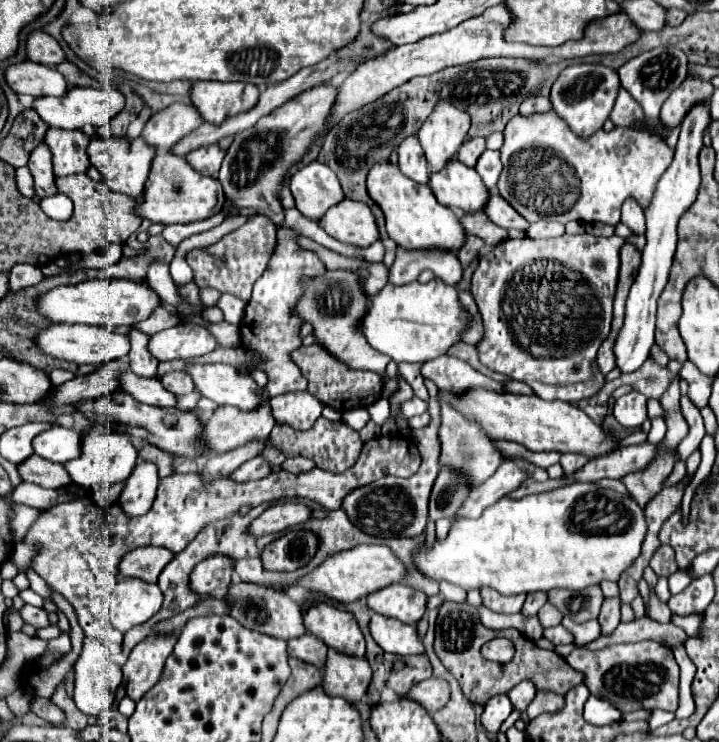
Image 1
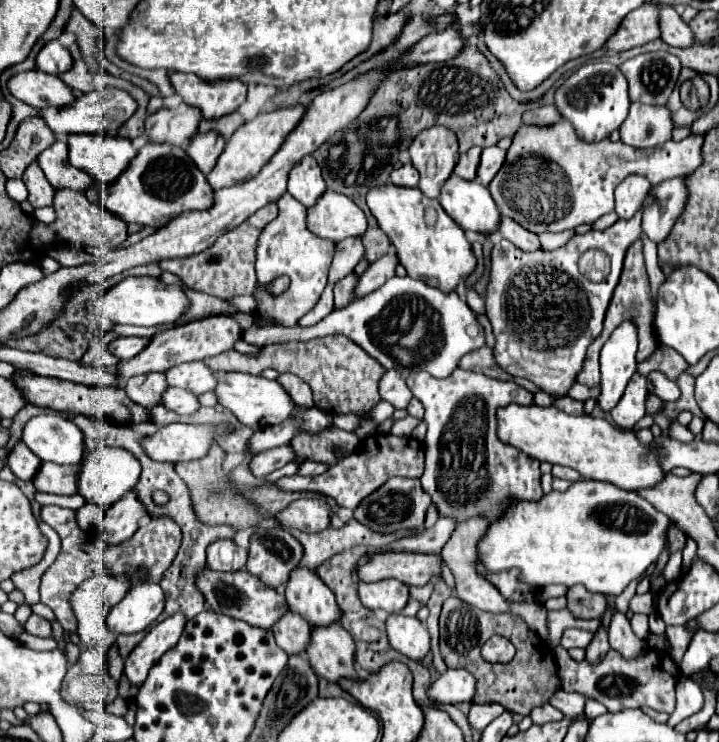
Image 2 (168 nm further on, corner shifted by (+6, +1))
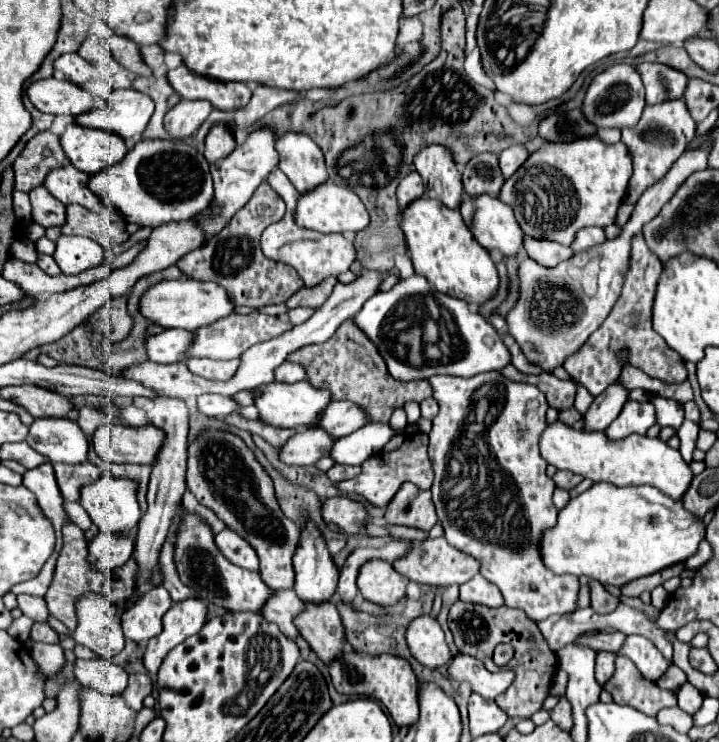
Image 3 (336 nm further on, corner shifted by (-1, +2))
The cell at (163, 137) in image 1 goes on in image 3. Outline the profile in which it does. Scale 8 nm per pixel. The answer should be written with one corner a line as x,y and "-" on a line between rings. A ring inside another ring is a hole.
183,99
173,109
167,111
165,129
169,131
171,137
185,139
185,137
193,135
203,125
203,121
209,117
211,111
213,111
211,103

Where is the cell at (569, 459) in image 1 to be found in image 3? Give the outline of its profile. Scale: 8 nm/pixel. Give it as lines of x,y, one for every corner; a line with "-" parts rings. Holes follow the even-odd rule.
557,471
557,473
553,475
553,481
555,481
557,487
571,491
571,489
573,489
575,485
579,485
583,479
581,479
581,475
573,475
571,471

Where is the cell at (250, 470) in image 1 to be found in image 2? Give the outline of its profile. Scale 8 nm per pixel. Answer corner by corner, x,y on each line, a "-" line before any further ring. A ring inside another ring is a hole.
278,446
278,448
270,448
266,452
260,452
252,458
250,462
250,472
256,478
264,478
266,474
282,468
284,464
294,460
294,452
290,446

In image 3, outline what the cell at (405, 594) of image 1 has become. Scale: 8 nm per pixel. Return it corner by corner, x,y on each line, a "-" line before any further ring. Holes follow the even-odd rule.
369,559
361,565
357,575
357,587
361,595
381,607
391,607
405,597
409,579
399,575
385,559

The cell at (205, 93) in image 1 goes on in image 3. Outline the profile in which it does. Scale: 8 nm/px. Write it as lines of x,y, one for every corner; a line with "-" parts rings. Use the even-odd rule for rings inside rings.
185,65
169,71
169,83
183,99
205,99
219,111
235,111
245,107
251,91
245,83
221,83
189,71

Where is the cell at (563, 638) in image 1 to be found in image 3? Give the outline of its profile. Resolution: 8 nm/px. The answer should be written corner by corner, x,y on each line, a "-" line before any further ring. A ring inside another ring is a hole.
621,631
615,633
589,633
583,637
577,637
577,645
587,645
595,651
611,651
611,653
619,653
623,641
627,635
623,635

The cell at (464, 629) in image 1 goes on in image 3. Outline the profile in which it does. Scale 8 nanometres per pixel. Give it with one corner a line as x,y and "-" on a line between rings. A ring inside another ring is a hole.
457,601
449,611
449,629
453,631
457,649
465,655
473,655
481,659
483,665
493,673
501,669
493,663
493,649
497,647
497,643
509,643
515,649
515,655
509,661
509,669
513,669
517,677
513,685
495,701
509,717
519,717
519,719
527,719
541,709
549,691
551,677
555,675
555,669
557,669
557,657
545,643
537,625
521,609
511,609
505,605
491,609
475,603

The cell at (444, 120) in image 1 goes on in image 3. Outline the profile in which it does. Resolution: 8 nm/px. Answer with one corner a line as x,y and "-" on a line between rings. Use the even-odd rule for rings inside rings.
441,145
421,149
415,157
415,171
423,177
425,197
439,199
449,209
459,209
463,199
461,173
457,171
451,151

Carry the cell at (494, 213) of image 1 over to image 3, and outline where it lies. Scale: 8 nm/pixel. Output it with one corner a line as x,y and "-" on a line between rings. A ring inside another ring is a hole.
525,237
523,241
523,249
535,263
541,263
543,267
557,267
557,263
563,263
565,259
571,259
575,255
571,247
563,247
553,241
537,241
529,237

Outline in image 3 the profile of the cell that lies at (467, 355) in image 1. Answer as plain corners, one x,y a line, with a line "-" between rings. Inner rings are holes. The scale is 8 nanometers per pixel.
513,365
505,367
501,373
503,373
509,381
531,383
531,385
539,387
539,389
545,393
549,407
553,407
553,409
557,409
557,411
563,411
563,409
573,407
575,393
577,393
577,383
575,383
573,379
561,381
561,379
557,379
557,377
551,375
551,373
543,373
543,375
523,375
523,373
519,373

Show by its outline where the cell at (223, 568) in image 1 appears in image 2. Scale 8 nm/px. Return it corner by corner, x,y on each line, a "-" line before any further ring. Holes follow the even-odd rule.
216,540
206,550
206,568
216,572
236,572
246,564
248,552
232,540

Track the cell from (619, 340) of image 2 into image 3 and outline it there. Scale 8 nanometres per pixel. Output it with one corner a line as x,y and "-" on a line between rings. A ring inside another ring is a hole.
617,383
609,385
601,395
593,399
591,407
583,415
583,421
585,421
583,429
585,431
605,431
609,423
621,413
623,405
627,403
627,395
629,391
625,391

